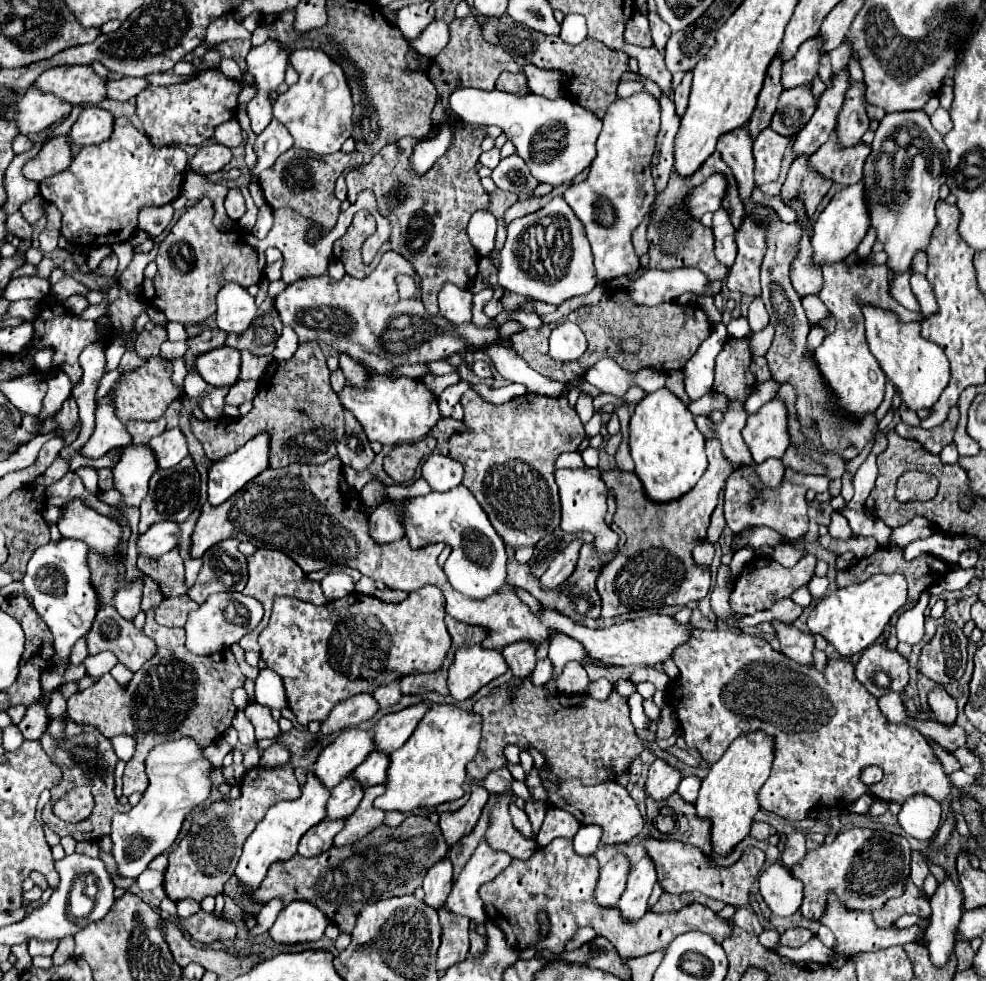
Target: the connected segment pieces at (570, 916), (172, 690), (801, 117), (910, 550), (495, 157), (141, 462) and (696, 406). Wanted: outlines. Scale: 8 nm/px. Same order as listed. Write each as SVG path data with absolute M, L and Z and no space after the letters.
M554 839L548 847L538 849L532 859L520 861L514 859L494 881L480 887L480 899L484 901L484 911L490 921L494 921L506 935L508 943L516 949L528 949L538 941L536 913L542 909L550 919L550 935L536 943L536 951L548 949L552 953L564 951L568 939L576 929L588 925L596 929L598 935L606 937L616 951L624 957L640 957L666 947L680 933L702 931L708 933L716 943L722 943L730 935L726 919L716 917L716 913L704 905L686 905L674 913L646 913L638 923L624 923L616 917L616 907L602 909L592 903L592 891L596 889L598 879L598 861L594 857L582 857L572 851L572 839Z
M154 611L146 613L144 633L156 641L158 651L140 671L134 673L128 689L122 689L108 673L94 687L68 699L68 715L76 723L92 723L104 737L132 735L138 741L136 755L126 763L122 789L126 797L136 791L144 793L148 785L144 761L152 747L182 737L192 737L198 747L208 747L214 739L222 737L236 713L232 691L242 687L246 681L230 649L206 657L192 655L186 649L184 629L162 627L152 619L152 615Z
M796 87L782 91L770 129L776 131L778 135L794 137L810 121L812 113L816 111L816 103L818 101L812 95L810 87Z
M934 533L928 539L914 541L914 543L906 545L904 547L904 559L910 561L910 559L922 555L922 553L928 553L928 555L934 555L942 561L956 563L958 557L960 557L960 551L966 551L966 549L970 549L970 545L964 537L948 535L948 533Z
M490 149L490 151L484 151L482 155L480 155L480 163L484 165L484 167L488 167L488 169L494 169L496 165L498 165L498 161L500 161L500 149Z
M146 447L128 449L120 463L112 469L114 473L114 489L122 493L122 501L114 505L118 511L128 507L140 507L146 491L148 479L156 471L156 461L152 459L152 451Z
M711 391L699 400L692 401L687 407L694 416L707 416L714 410L721 412L726 411L729 401L725 395Z

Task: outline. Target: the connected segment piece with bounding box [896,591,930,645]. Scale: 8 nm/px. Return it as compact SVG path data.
M924 591L920 601L912 609L906 609L898 617L898 623L896 623L898 641L906 641L906 643L914 645L922 639L922 635L924 635L924 609L928 607L928 601L930 601L928 591Z

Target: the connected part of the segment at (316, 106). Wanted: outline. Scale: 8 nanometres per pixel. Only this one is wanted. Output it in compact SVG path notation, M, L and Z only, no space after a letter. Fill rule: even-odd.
M298 49L298 51L294 51L290 55L290 65L296 69L300 79L292 87L288 87L286 93L280 93L276 97L276 101L272 103L274 119L278 119L290 131L290 135L294 137L294 145L300 149L308 149L316 155L328 155L328 153L340 151L342 143L352 135L352 129L354 129L354 123L352 123L354 103L352 103L352 93L350 93L350 87L348 87L348 81L346 81L342 67L336 61L332 61L320 49Z

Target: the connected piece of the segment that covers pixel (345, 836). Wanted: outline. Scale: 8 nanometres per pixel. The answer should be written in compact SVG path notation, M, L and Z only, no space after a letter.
M384 785L376 787L366 787L364 797L356 811L344 821L344 829L334 837L334 847L344 847L360 841L366 837L370 831L374 831L378 825L384 821L384 811L376 811L372 807L372 801L384 793Z

